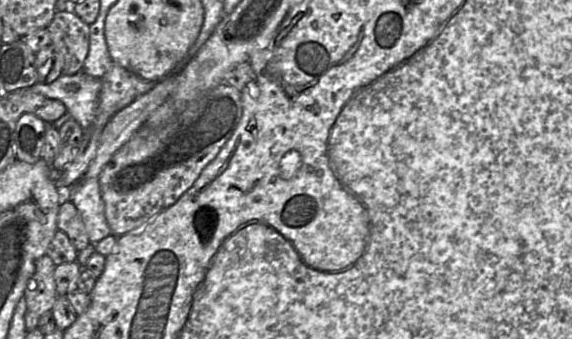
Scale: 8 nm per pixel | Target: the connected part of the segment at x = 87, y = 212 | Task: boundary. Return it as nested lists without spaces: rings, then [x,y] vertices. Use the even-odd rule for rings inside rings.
[[[98,178],[85,180],[66,189],[64,197],[72,201],[80,212],[90,243],[97,243],[111,235]]]

